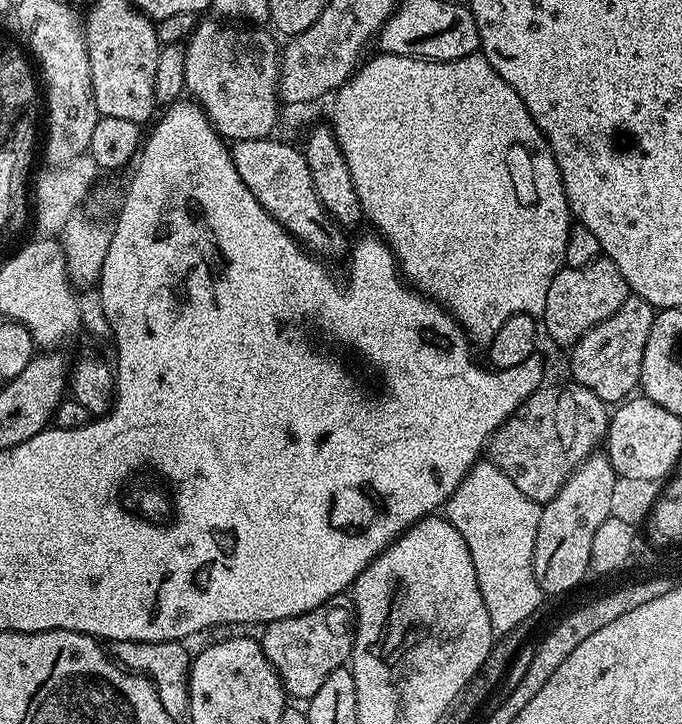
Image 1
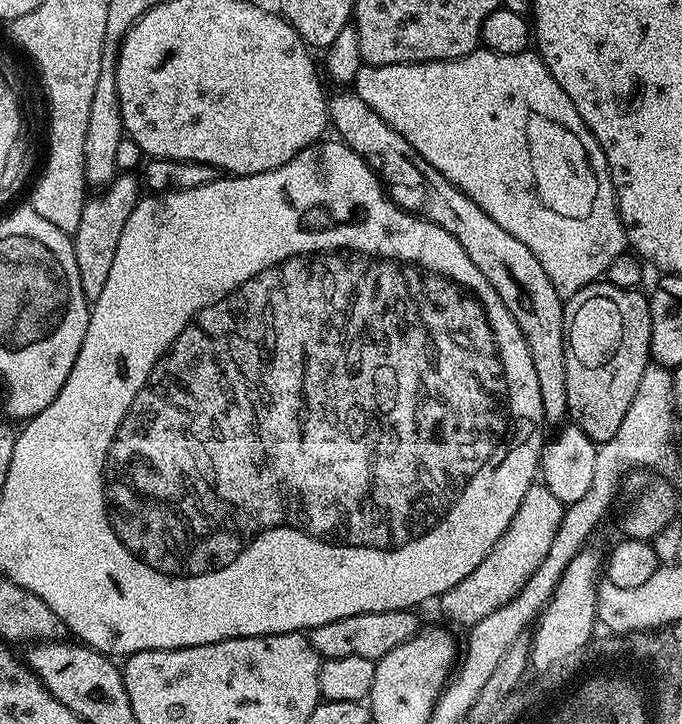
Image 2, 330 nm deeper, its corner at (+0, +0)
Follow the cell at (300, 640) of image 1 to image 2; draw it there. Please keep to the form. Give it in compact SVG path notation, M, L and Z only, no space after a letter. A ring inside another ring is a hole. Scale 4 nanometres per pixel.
M412 610L354 614L350 618L338 618L334 622L326 622L322 626L311 629L307 633L307 638L314 651L324 660L357 656L377 661L390 654L394 646L402 646L402 642L406 642L420 631L422 621L416 615L417 613Z

